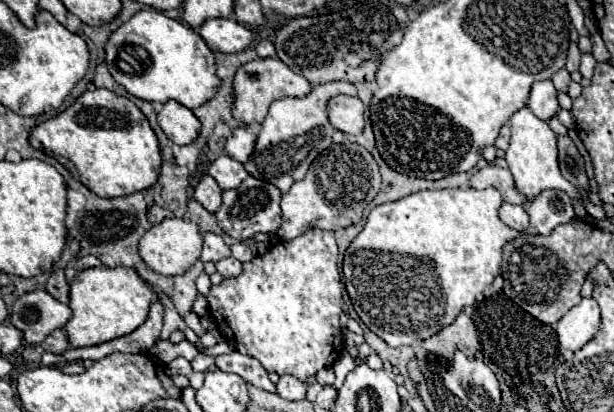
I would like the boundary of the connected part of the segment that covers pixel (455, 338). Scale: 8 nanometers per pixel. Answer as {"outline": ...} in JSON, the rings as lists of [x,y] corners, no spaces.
{"outline":[[[461,312],[453,324],[427,338],[423,342],[423,348],[433,356],[451,356],[455,348],[461,348],[469,358],[475,358],[475,354],[481,350],[481,344],[473,320]]]}

